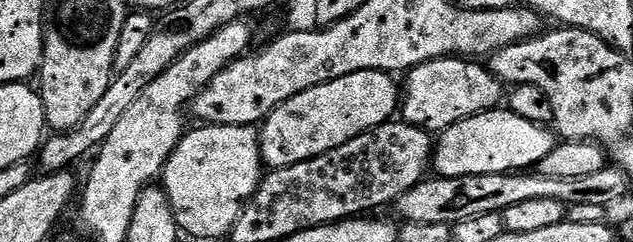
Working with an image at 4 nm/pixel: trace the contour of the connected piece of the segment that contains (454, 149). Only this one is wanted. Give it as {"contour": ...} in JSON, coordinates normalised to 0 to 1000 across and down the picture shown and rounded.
{"contour":[[[804,446],[766,455],[763,471],[714,512],[714,529],[700,537],[690,558],[689,599],[684,607],[682,702],[694,736],[719,736],[735,719],[831,711],[848,690],[850,669],[859,661],[866,628],[872,628],[875,599],[878,599],[877,558],[864,525],[840,512],[840,496],[826,496],[810,471]]]}

